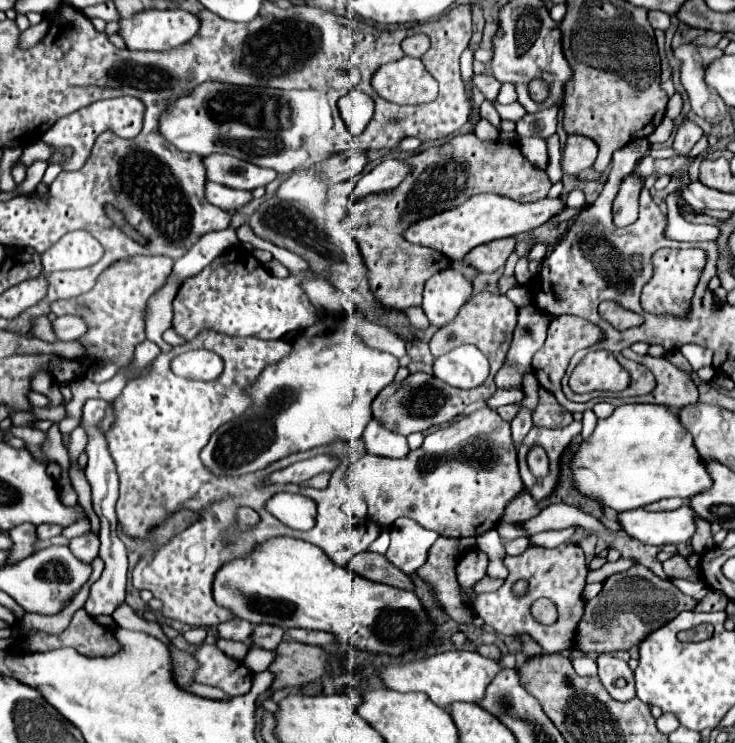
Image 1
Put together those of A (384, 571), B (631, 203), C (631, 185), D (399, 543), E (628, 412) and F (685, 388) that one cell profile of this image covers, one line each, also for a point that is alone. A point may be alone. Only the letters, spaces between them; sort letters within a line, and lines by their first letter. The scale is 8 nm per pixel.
A
B C
D
E
F

